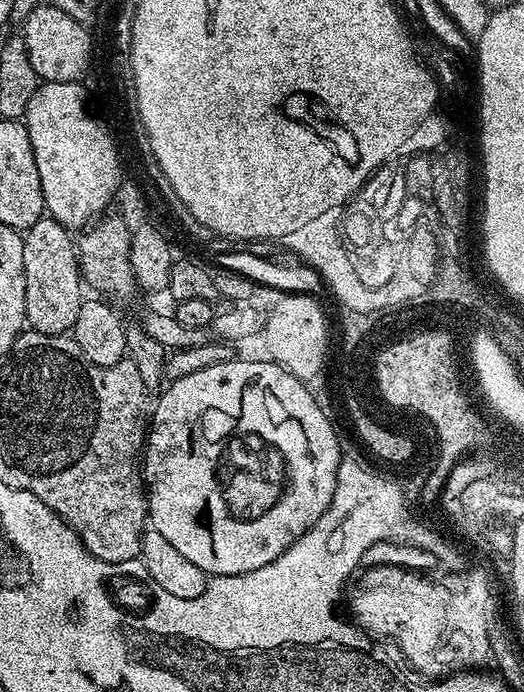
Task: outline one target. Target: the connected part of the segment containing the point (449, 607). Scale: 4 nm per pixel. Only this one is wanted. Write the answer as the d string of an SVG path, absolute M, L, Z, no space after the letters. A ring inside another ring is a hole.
M376 564L363 569L357 578L354 606L350 609L353 621L372 628L375 632L396 636L408 652L406 661L424 672L441 673L443 669L434 654L440 632L452 634L455 638L469 629L480 635L488 625L488 616L494 610L492 604L492 583L490 576L474 576L469 579L468 588L455 592L444 584L435 584L408 568L395 568L392 564Z

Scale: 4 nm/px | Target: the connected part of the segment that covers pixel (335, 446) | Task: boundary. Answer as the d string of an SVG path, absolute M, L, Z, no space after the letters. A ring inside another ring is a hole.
M235 358L187 374L185 377L171 381L167 386L168 389L165 387L159 393L161 396L156 409L153 412L151 409L150 427L146 432L146 447L142 453L142 475L146 485L148 519L151 527L162 534L184 557L190 558L190 562L194 562L194 566L198 566L209 577L246 574L250 570L258 570L258 566L266 566L274 562L295 540L302 538L302 534L306 534L306 530L310 530L314 522L318 522L318 518L322 518L326 506L334 496L342 453L340 453L340 440L336 437L336 428L328 421L323 406L316 401L315 394L308 389L310 387L305 381L287 372L281 364L273 364L267 358L261 360Z

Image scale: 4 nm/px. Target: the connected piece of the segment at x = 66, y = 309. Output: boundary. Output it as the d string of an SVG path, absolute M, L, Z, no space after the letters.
M45 214L23 233L22 270L26 278L27 327L47 336L71 333L82 303L80 261L73 233Z

